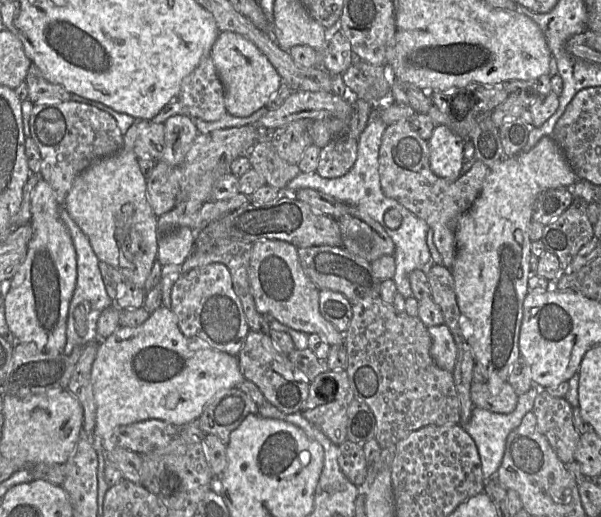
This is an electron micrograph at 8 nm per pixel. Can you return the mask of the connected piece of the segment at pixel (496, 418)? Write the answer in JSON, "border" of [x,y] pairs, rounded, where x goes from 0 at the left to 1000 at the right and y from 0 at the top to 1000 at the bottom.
{"border":[[[887,741],[880,756],[862,766],[857,793],[845,801],[822,799],[802,789],[787,789],[784,809],[770,828],[785,845],[795,867],[805,930],[814,928],[819,921],[827,923],[827,913],[840,876],[842,851],[847,838],[862,826],[874,801],[887,791],[894,764],[905,752],[907,750]]]}

